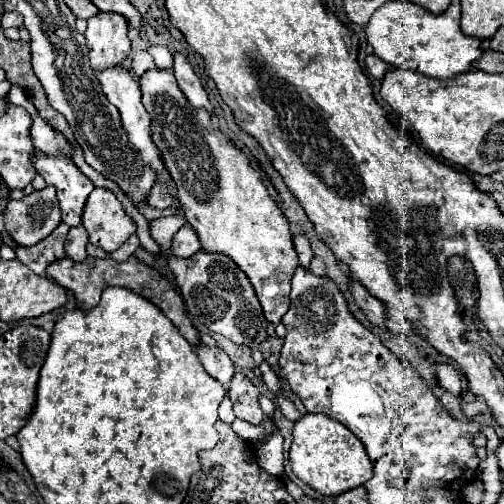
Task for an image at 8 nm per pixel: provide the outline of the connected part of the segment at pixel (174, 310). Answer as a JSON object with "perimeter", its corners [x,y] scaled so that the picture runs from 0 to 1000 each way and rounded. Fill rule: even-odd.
{"perimeter":[[[135,508],[123,512],[123,516],[111,516],[95,528],[91,544],[119,567],[127,567],[131,575],[139,575],[151,591],[151,603],[155,611],[163,615],[183,615],[194,599],[198,599],[198,579],[210,571],[210,567],[242,567],[242,571],[254,571],[278,587],[286,587],[290,595],[306,599],[337,635],[341,643],[357,655],[357,663],[381,683],[389,687],[389,679],[397,679],[397,659],[381,647],[381,639],[373,635],[369,619],[365,619],[365,599],[361,599],[361,587],[337,567],[337,560],[329,556],[325,544],[317,544],[313,536],[306,536],[302,528],[270,516],[266,508],[254,512],[250,520],[230,520],[222,512],[171,512],[163,524],[151,524],[143,520]]]}

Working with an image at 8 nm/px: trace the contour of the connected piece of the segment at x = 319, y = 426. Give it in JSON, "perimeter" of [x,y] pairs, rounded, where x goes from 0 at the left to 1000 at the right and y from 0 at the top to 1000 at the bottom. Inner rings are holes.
{"perimeter":[[[603,821],[583,841],[583,873],[575,889],[579,937],[639,984],[671,984],[718,964],[738,948],[738,921],[718,877],[675,837],[643,821]]]}

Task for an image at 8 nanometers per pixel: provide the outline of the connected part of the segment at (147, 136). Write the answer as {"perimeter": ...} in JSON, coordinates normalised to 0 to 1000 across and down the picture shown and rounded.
{"perimeter":[[[222,131],[222,135],[214,135],[214,139],[190,139],[187,147],[190,147],[190,155],[194,155],[198,171],[202,171],[202,183],[206,183],[206,190],[214,194],[214,202],[226,206],[226,210],[238,218],[242,246],[246,246],[246,254],[250,254],[250,262],[254,262],[258,282],[274,294],[274,302],[278,302],[278,310],[286,313],[286,321],[290,321],[298,333],[310,337],[313,361],[333,365],[337,377],[345,381],[345,365],[337,361],[337,345],[329,341],[325,321],[321,321],[321,313],[317,313],[317,302],[310,298],[306,282],[302,282],[302,266],[298,266],[298,230],[294,230],[290,214],[286,214],[282,202],[278,202],[278,171],[274,171],[270,155],[266,155],[250,135],[242,135],[242,131]]]}

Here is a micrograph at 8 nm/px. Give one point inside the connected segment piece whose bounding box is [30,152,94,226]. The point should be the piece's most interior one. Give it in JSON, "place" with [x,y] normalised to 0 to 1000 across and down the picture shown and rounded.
{"place":[143,373]}

